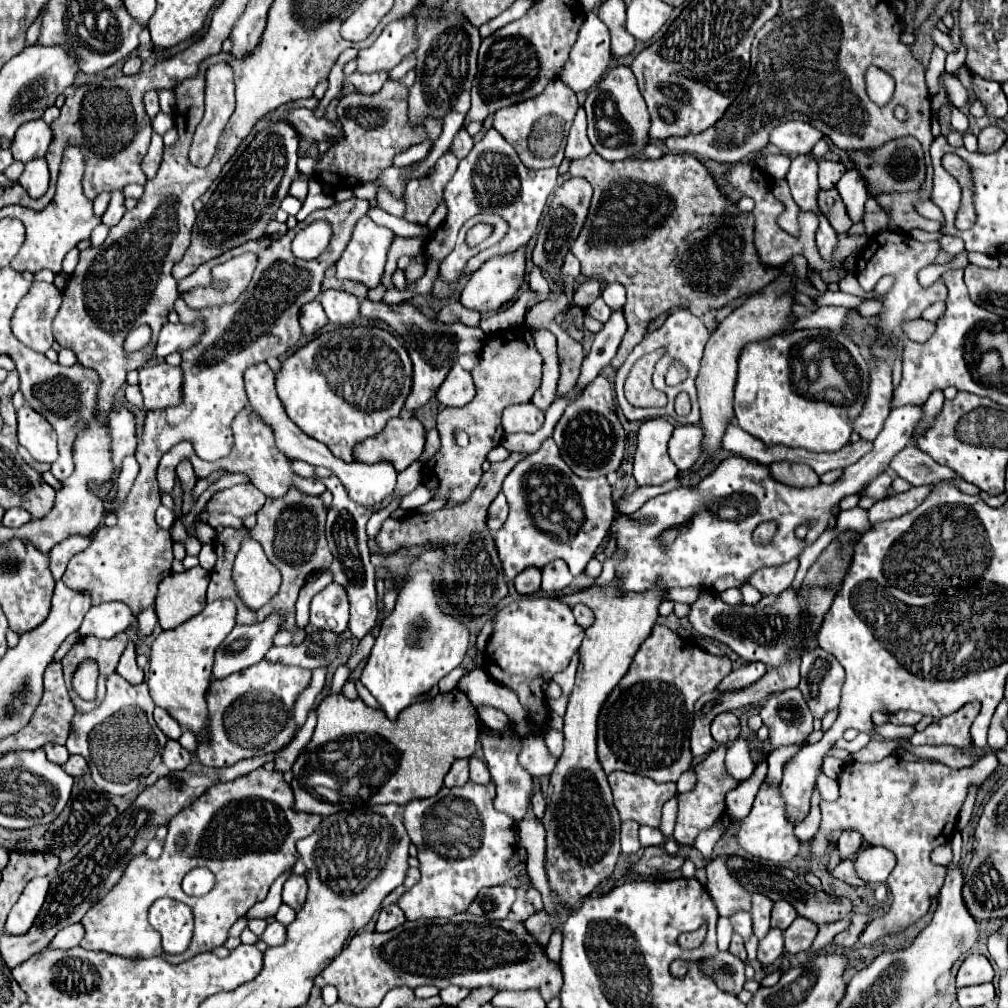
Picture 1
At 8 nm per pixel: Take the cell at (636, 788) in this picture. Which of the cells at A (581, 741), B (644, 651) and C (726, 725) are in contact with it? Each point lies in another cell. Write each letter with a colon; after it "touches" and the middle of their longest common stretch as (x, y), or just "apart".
A: touches (613, 798)
B: touches (642, 776)
C: apart

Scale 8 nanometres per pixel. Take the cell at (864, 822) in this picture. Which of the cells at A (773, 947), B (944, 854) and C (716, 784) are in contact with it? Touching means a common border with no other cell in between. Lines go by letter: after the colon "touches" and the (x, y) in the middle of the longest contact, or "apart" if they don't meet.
A: apart
B: touches (932, 851)
C: apart

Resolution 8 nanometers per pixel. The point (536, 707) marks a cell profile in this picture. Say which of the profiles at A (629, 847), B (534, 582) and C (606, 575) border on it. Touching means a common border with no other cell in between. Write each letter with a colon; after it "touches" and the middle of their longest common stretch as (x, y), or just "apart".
A: apart
B: touches (529, 594)
C: apart

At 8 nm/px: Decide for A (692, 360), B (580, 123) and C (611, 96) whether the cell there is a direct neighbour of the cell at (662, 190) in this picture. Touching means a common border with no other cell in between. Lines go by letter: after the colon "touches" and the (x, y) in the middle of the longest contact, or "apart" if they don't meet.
A: touches (686, 309)
B: touches (582, 157)
C: touches (611, 160)

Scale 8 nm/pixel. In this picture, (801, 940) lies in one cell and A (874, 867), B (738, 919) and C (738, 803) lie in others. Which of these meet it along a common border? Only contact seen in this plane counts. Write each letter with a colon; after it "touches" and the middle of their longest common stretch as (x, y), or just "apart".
A: apart
B: apart
C: apart

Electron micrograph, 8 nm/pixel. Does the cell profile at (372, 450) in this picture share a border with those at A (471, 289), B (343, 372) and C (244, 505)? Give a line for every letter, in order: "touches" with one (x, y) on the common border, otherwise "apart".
A: apart
B: touches (372, 435)
C: apart

